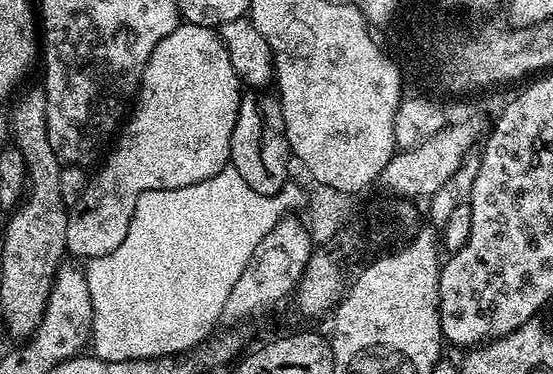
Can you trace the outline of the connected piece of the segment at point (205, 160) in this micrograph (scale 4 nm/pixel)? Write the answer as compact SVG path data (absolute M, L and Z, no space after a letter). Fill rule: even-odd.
M182 22L181 26L175 29L175 33L167 33L167 37L163 37L163 41L155 45L143 69L141 85L135 96L135 106L124 124L125 132L123 127L115 139L117 148L106 157L105 164L97 171L97 176L93 175L88 180L81 200L68 208L69 220L65 238L68 254L78 255L73 257L88 261L103 257L107 253L115 253L115 249L123 245L123 237L127 237L137 197L142 191L162 191L195 185L199 181L215 177L215 173L223 170L229 163L231 133L235 129L242 98L242 84L235 69L231 69L231 57L227 57L227 49L214 28Z

